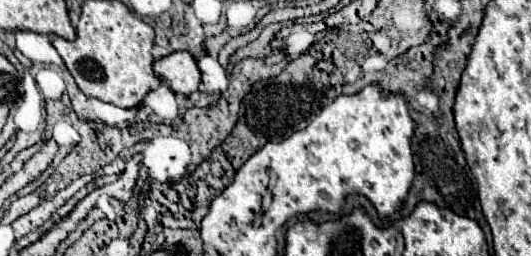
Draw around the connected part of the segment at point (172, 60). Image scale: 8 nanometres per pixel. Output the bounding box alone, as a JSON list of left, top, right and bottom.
[154,52,200,94]

